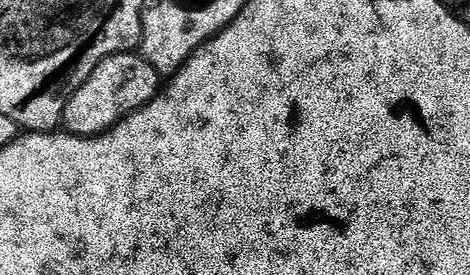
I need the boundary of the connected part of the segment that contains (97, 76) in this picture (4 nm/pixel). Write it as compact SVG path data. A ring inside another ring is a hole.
M136 52L114 54L106 58L106 62L98 62L98 66L94 66L94 74L90 74L90 78L86 78L86 82L82 82L78 90L74 90L70 102L66 102L63 131L69 136L101 136L104 132L111 132L113 126L125 120L130 114L142 110L160 95L161 91L162 77L154 70L154 66L150 66L150 62L145 60L143 55Z

